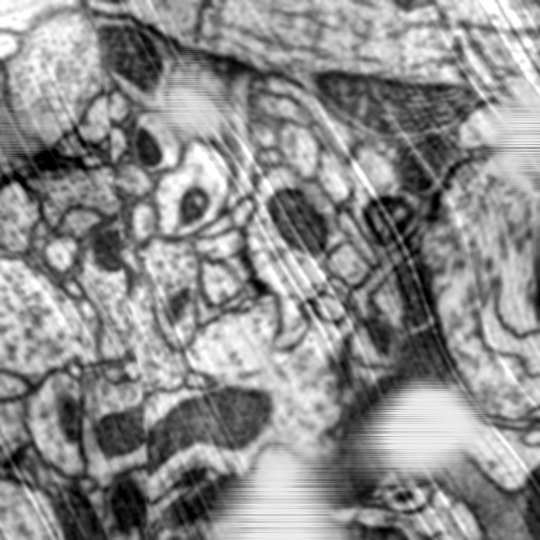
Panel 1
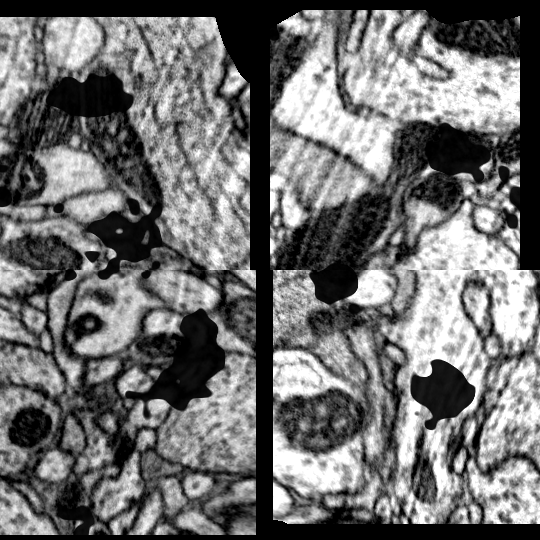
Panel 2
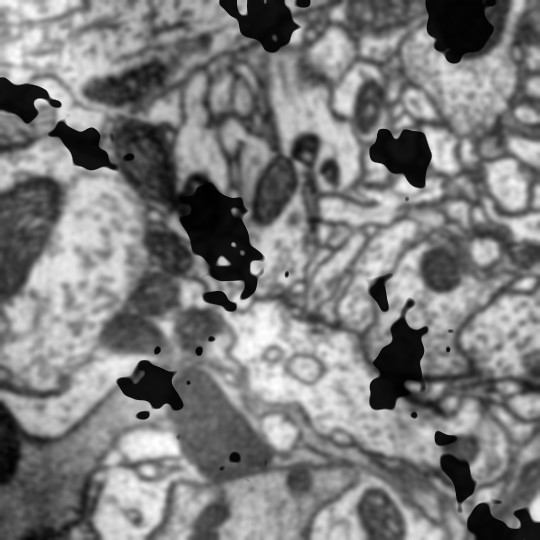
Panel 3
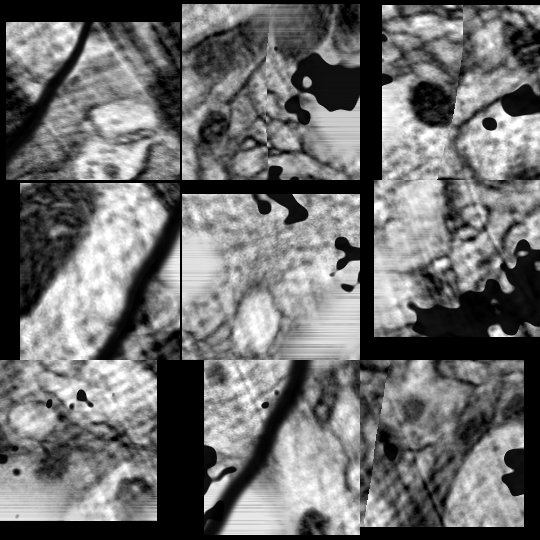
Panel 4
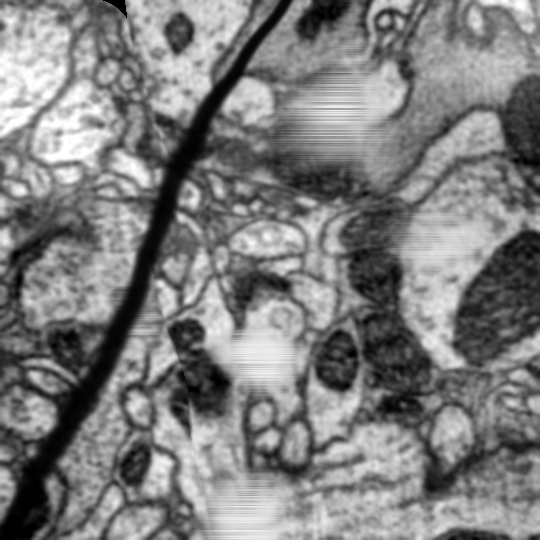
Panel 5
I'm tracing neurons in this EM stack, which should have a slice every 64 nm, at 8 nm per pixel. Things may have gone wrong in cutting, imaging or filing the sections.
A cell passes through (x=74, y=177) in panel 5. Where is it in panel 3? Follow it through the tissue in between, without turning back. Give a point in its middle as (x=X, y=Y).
(x=527, y=407)

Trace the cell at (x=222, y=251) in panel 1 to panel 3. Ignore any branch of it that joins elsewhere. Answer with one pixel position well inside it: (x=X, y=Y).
(x=340, y=235)

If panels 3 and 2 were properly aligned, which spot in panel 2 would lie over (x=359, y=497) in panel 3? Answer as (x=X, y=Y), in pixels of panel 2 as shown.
(x=346, y=390)

